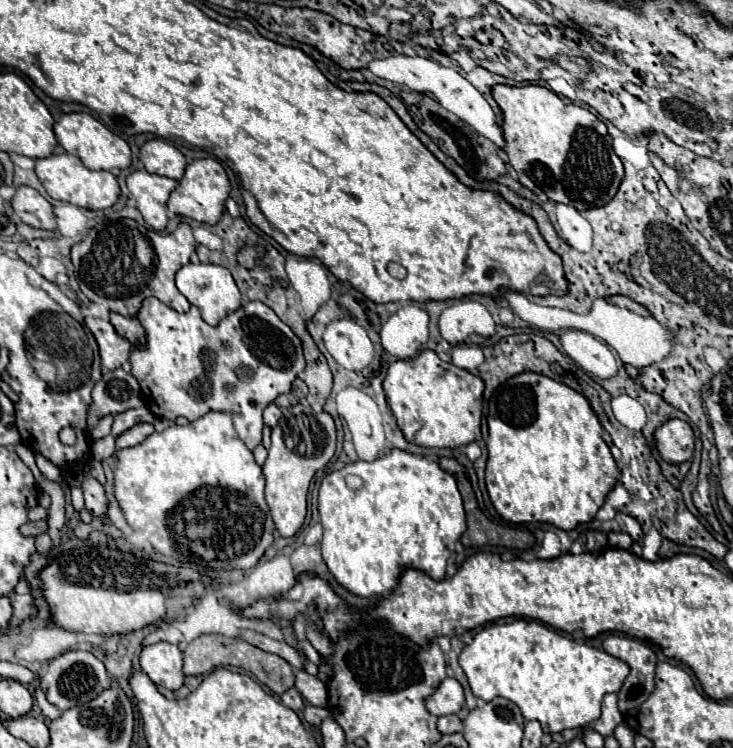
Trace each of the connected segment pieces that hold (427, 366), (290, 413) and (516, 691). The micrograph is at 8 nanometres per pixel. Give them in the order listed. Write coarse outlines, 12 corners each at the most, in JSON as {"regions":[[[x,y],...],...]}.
{"regions":[[[433,350],[389,366],[387,402],[425,448],[481,440],[484,382]],[[291,406],[271,430],[265,498],[283,536],[335,454],[331,414]],[[535,620],[463,648],[473,694],[543,732],[601,716],[629,666]]]}

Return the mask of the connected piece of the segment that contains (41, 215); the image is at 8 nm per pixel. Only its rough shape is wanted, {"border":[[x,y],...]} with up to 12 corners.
{"border":[[31,186],[11,206],[25,224],[55,230],[53,206]]}

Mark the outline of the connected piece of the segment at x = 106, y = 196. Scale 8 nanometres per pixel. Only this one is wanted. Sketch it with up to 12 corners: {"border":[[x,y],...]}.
{"border":[[73,154],[35,160],[51,198],[79,208],[111,208],[119,184]]}

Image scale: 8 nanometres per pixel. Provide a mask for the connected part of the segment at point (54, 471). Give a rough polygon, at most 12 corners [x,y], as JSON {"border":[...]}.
{"border":[[35,454],[37,468],[47,480],[61,482],[63,474],[57,466]]}

